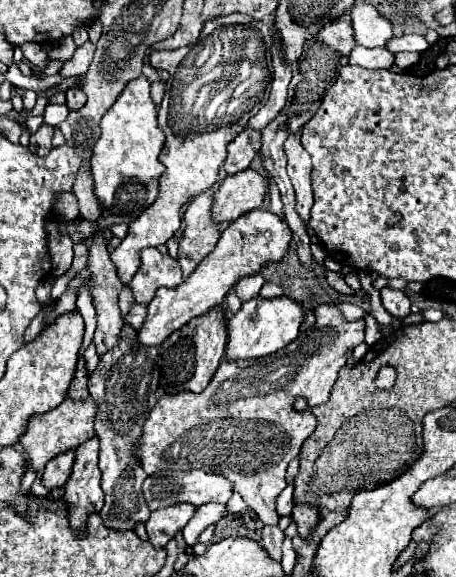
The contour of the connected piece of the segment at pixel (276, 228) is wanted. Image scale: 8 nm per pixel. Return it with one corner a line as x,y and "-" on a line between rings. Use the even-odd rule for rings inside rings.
254,209
238,217
222,233
214,253
210,253
210,257
204,257
198,269
178,289
158,289
152,303
148,305
148,319
142,331
138,333
138,341
142,341
142,345
154,345
154,347
162,345
168,335
184,327
192,317
204,315
206,311
222,305
226,295
236,287
236,283
242,277
256,275
266,265
282,261
290,241
292,241
292,233
286,221
268,209

